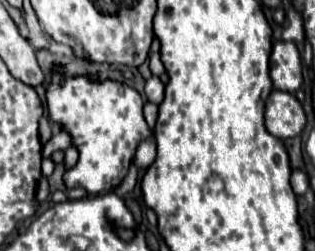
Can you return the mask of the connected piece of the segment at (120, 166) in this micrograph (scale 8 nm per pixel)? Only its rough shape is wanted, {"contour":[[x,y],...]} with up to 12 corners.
{"contour":[[57,65],[45,97],[79,151],[67,189],[113,191],[151,137],[133,87]]}

